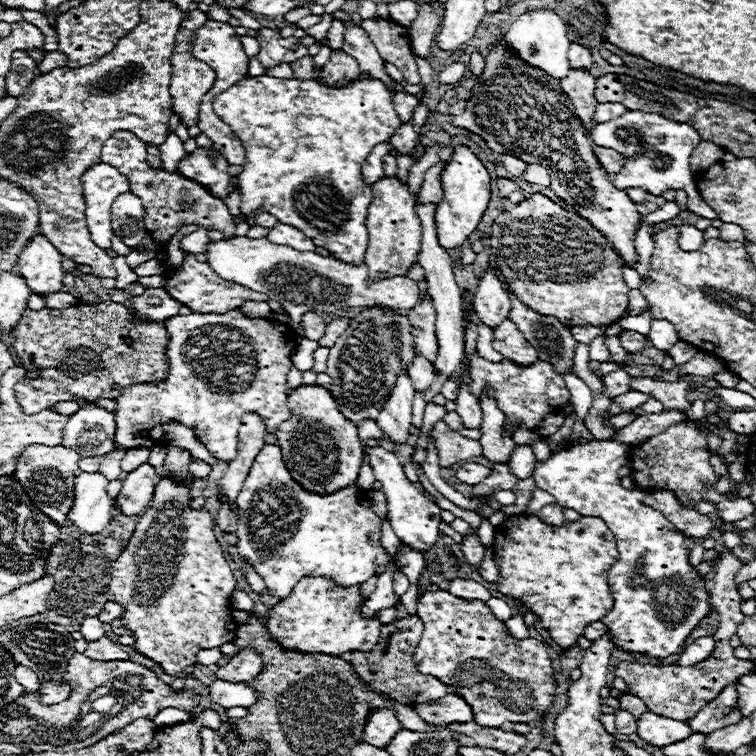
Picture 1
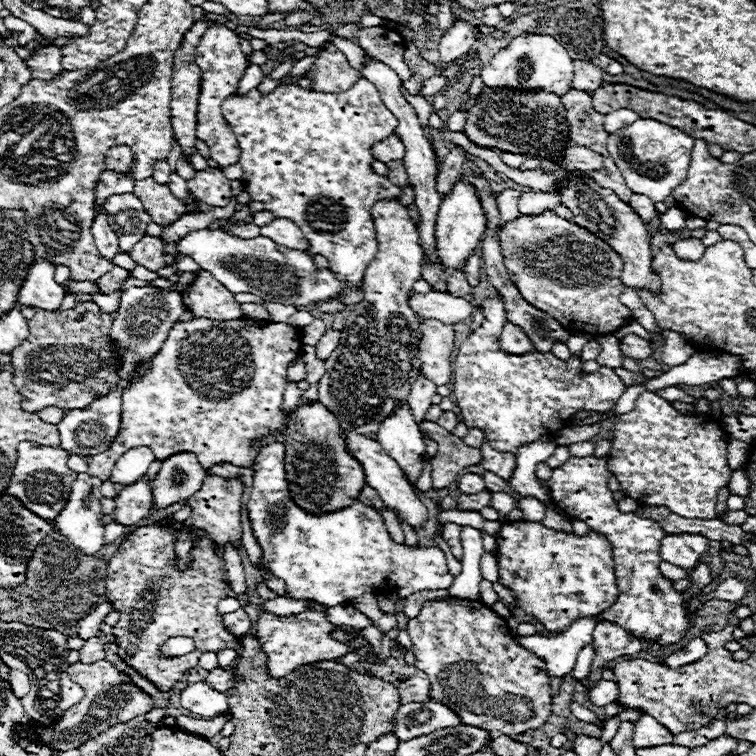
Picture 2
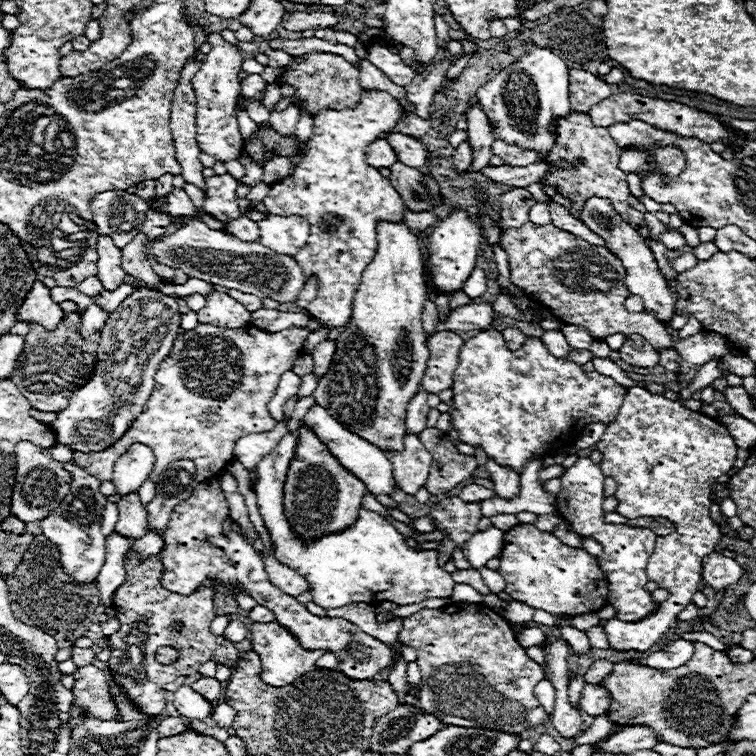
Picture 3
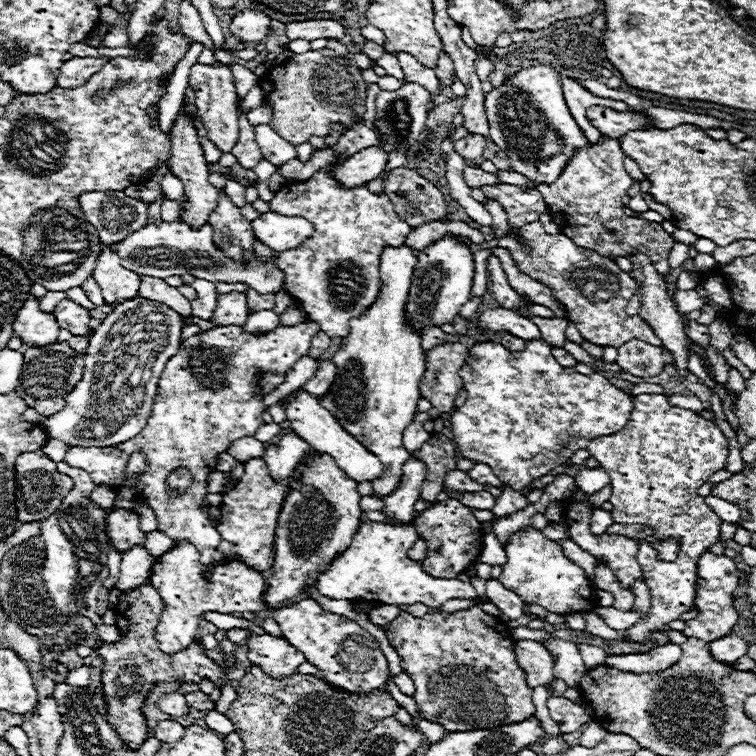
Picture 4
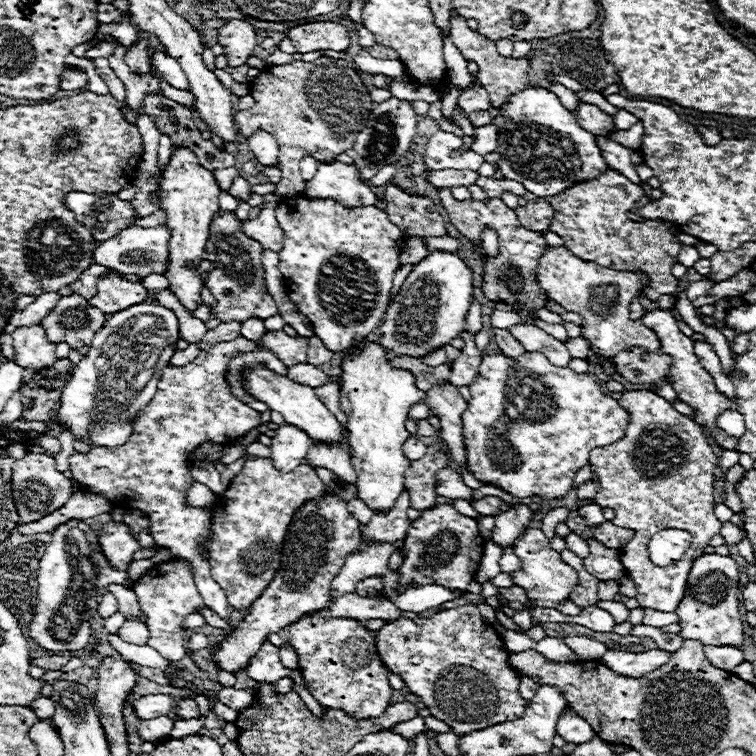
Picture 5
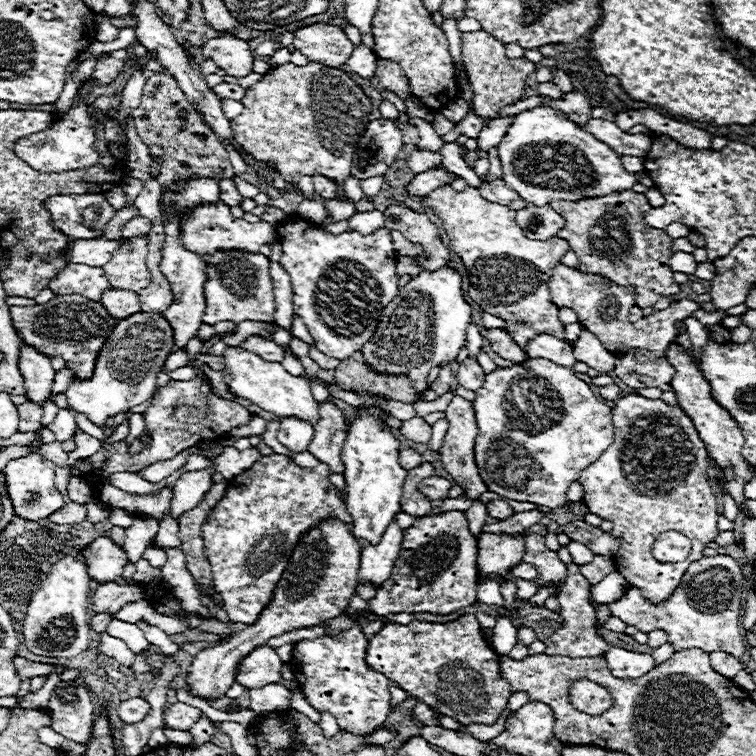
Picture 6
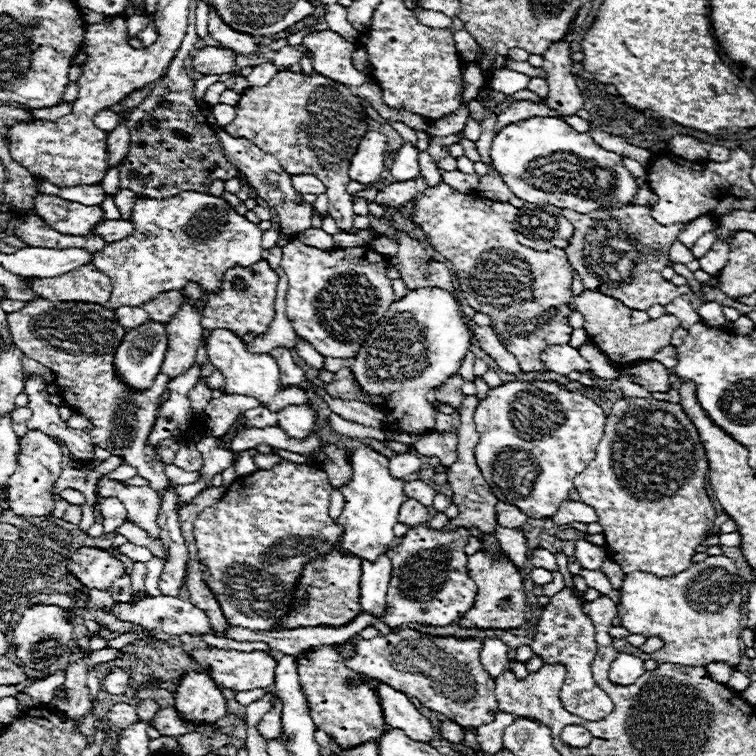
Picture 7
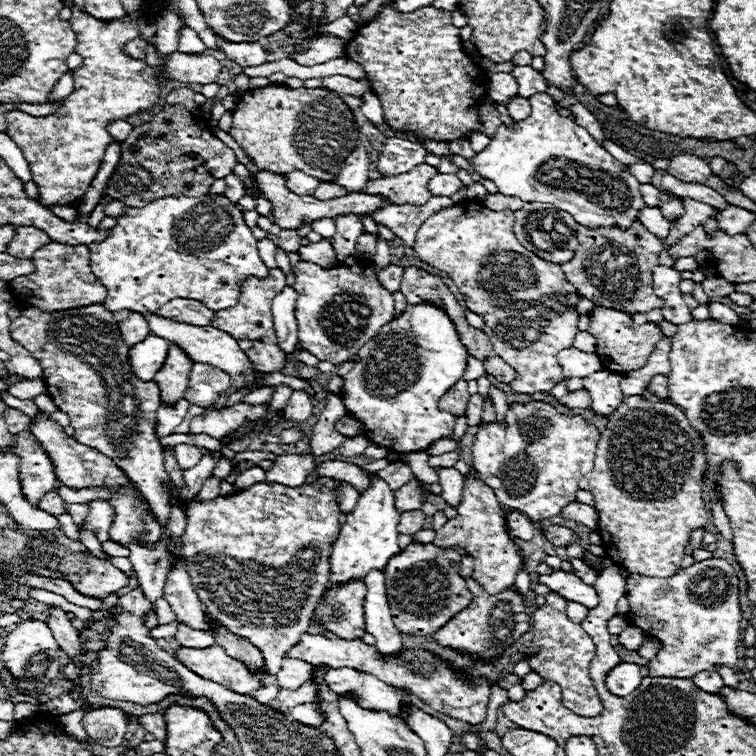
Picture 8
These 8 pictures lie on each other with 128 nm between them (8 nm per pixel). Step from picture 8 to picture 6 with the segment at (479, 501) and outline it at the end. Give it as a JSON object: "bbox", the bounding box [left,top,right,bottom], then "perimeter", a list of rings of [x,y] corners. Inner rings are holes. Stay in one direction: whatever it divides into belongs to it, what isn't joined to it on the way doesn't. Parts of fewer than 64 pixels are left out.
{"bbox":[440,398,486,500],"perimeter":[[[452,398],[448,408],[444,410],[444,416],[448,420],[448,432],[444,436],[444,444],[440,448],[440,456],[442,456],[442,464],[444,468],[452,474],[452,480],[460,486],[464,486],[464,492],[472,498],[472,500],[480,500],[480,494],[486,492],[486,484],[482,482],[476,462],[474,462],[474,438],[478,434],[476,428],[476,418],[474,418],[474,408],[470,400],[464,398]]]}

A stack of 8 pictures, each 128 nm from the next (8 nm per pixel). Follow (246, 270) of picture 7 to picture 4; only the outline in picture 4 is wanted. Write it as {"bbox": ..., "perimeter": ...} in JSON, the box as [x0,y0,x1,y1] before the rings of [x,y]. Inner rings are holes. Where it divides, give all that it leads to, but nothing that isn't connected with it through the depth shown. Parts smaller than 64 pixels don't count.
{"bbox":[208,192,276,312],"perimeter":[[[220,192],[218,206],[208,214],[208,224],[214,228],[212,240],[216,240],[228,256],[244,256],[244,252],[254,252],[254,232],[250,222],[242,218],[240,208],[224,192]],[[248,288],[246,296],[248,296],[248,308],[250,308],[250,312],[256,312],[256,310],[274,310],[274,306],[276,306],[272,294],[258,294],[258,292],[254,292],[254,290]]]}

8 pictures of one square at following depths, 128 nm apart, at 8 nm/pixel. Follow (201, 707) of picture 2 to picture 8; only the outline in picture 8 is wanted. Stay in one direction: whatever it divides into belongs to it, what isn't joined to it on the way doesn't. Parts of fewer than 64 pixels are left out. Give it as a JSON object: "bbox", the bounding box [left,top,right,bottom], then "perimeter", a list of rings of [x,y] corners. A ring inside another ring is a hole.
{"bbox":[84,708,128,748],"perimeter":[[[96,708],[84,716],[84,728],[94,742],[116,748],[124,742],[128,718],[120,708]]]}

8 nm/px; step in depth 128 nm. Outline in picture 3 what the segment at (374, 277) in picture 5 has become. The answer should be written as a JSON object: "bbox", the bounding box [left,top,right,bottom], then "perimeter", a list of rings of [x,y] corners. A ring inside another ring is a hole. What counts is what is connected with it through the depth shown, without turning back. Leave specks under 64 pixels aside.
{"bbox":[254,90,404,328],"perimeter":[[[362,90],[360,102],[356,108],[344,108],[344,110],[332,110],[324,108],[314,116],[314,126],[312,126],[312,136],[308,140],[300,140],[298,136],[288,138],[280,136],[274,132],[270,124],[258,126],[254,132],[266,150],[266,162],[272,160],[274,156],[294,156],[298,152],[304,152],[304,156],[298,160],[298,164],[292,168],[288,176],[284,176],[280,182],[270,184],[268,196],[262,200],[266,206],[268,214],[276,216],[302,216],[310,224],[310,236],[308,236],[308,246],[296,254],[296,260],[300,260],[300,266],[304,268],[306,278],[310,274],[316,274],[318,280],[318,296],[314,302],[308,304],[308,314],[326,326],[340,328],[348,324],[350,318],[350,306],[356,296],[356,290],[360,286],[362,272],[366,266],[372,262],[378,240],[376,240],[376,224],[378,220],[404,220],[404,202],[402,196],[396,192],[396,188],[390,184],[388,178],[384,178],[376,168],[366,164],[366,146],[374,140],[380,138],[380,134],[390,132],[402,116],[402,110],[398,102],[388,94],[380,90]]]}

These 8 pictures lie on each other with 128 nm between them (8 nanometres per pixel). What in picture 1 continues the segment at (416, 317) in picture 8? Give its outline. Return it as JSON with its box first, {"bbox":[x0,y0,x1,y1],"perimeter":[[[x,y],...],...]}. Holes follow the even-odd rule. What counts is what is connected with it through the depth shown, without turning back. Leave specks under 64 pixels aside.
{"bbox":[436,146,490,250],"perimeter":[[[456,146],[452,152],[452,158],[446,162],[442,170],[442,190],[444,198],[436,206],[436,226],[440,236],[440,246],[450,250],[456,246],[464,246],[468,234],[472,234],[486,212],[486,206],[490,202],[490,172],[480,162],[480,158],[466,146]]]}

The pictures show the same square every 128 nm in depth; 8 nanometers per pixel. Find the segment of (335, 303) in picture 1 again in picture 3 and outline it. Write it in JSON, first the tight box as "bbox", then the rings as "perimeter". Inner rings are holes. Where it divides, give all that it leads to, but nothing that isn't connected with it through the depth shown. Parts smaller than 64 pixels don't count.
{"bbox":[146,218,494,330],"perimeter":[[[190,218],[184,228],[178,228],[172,236],[148,242],[146,254],[152,252],[170,268],[180,268],[190,278],[200,278],[212,284],[226,286],[244,294],[254,294],[258,298],[272,298],[280,304],[294,302],[304,286],[304,272],[294,260],[294,256],[272,252],[260,242],[242,242],[232,234],[210,230],[200,218]],[[466,304],[460,308],[450,308],[446,322],[440,322],[442,328],[446,330],[482,330],[486,326],[492,326],[494,314],[492,314],[492,306],[490,304]]]}

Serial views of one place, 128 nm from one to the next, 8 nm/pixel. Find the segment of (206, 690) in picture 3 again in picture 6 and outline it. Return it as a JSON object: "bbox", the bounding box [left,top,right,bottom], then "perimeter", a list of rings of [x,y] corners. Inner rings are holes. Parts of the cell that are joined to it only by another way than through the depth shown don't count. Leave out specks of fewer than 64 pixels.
{"bbox":[164,702,200,728],"perimeter":[[[176,702],[164,710],[166,728],[192,728],[192,724],[200,718],[200,710],[182,702]]]}

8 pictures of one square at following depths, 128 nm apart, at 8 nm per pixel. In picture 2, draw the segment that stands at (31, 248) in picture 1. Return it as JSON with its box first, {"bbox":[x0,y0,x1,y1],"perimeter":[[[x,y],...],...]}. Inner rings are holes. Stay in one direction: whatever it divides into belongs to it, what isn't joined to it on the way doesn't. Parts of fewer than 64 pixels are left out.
{"bbox":[18,258,66,312],"perimeter":[[[36,258],[28,268],[24,284],[18,292],[18,298],[20,298],[18,302],[22,306],[56,312],[62,304],[62,298],[66,296],[66,290],[62,284],[54,280],[54,272],[56,272],[56,264]]]}

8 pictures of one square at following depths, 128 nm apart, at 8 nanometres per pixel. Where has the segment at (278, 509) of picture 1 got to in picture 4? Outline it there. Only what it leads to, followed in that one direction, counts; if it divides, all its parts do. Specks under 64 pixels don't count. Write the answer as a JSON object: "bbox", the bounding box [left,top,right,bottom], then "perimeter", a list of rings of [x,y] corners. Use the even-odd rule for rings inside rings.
{"bbox":[264,432,478,608],"perimeter":[[[294,432],[280,436],[274,444],[268,446],[264,462],[268,466],[268,472],[274,480],[284,480],[292,476],[296,464],[310,452],[310,446],[306,440],[296,436]],[[362,520],[350,546],[336,556],[328,570],[316,580],[316,590],[332,600],[376,600],[394,606],[422,602],[428,608],[438,608],[452,598],[478,600],[478,594],[470,584],[456,578],[434,578],[422,570],[422,562],[410,560],[406,552],[412,548],[412,542],[416,542],[416,530],[412,526],[390,526]]]}

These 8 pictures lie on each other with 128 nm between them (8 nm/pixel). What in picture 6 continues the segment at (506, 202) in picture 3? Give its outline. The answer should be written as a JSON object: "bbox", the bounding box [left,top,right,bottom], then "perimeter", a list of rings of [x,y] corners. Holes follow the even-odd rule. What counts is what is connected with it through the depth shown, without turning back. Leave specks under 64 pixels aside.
{"bbox":[516,204,564,240],"perimeter":[[[528,204],[526,208],[516,212],[516,220],[524,232],[524,236],[532,240],[548,240],[554,238],[556,232],[564,226],[564,218],[554,212],[548,204],[534,206]]]}

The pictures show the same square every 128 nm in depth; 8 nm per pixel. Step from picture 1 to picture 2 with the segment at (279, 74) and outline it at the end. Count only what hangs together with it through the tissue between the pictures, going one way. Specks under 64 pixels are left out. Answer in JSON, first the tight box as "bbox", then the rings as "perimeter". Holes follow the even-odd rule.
{"bbox":[289,54,317,78],"perimeter":[[[314,54],[313,56],[306,56],[304,59],[300,59],[293,64],[289,74],[293,77],[300,78],[310,68],[311,64],[316,58],[317,54]]]}

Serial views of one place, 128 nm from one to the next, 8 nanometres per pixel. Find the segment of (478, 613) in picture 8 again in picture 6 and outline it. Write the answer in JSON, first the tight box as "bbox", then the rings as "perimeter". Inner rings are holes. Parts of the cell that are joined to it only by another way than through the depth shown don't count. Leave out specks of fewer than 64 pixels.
{"bbox":[478,532,526,580],"perimeter":[[[482,532],[478,536],[478,574],[492,574],[498,580],[508,578],[512,566],[522,562],[526,534],[490,534]]]}

